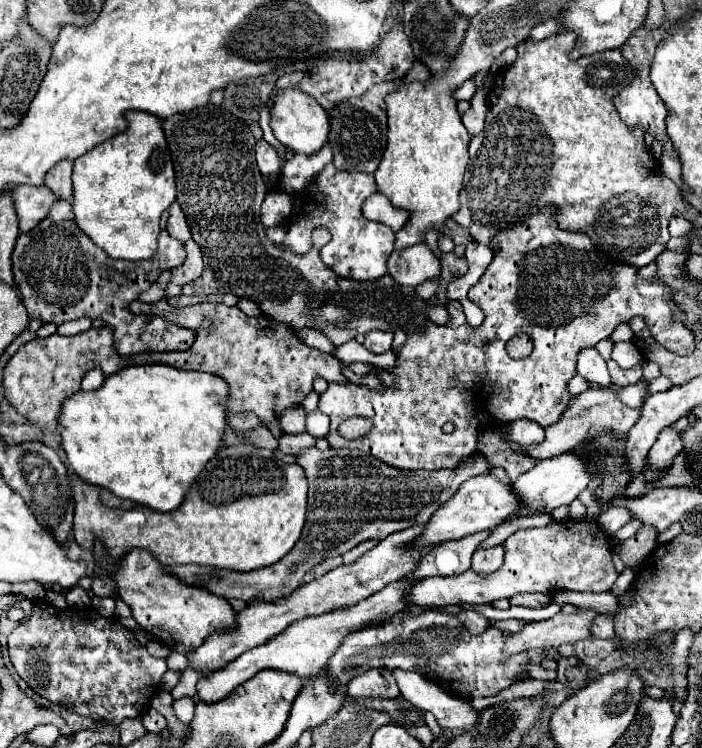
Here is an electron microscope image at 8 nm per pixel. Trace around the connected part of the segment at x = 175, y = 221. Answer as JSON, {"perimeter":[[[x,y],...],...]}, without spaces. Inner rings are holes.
{"perimeter":[[[175,201],[171,207],[169,207],[169,221],[167,221],[167,231],[171,237],[179,239],[181,243],[187,243],[191,239],[191,231],[189,231],[189,225],[187,225],[187,219],[179,207],[179,203]]]}

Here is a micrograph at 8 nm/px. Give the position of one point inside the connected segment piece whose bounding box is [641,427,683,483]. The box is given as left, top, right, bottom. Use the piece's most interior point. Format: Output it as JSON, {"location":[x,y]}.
{"location":[668,444]}

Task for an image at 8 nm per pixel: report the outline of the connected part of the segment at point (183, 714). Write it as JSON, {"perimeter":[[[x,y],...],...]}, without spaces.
{"perimeter":[[[183,697],[183,699],[173,701],[175,715],[177,715],[177,719],[179,719],[181,723],[185,723],[185,725],[193,719],[193,707],[195,707],[195,703],[193,703],[191,697]]]}

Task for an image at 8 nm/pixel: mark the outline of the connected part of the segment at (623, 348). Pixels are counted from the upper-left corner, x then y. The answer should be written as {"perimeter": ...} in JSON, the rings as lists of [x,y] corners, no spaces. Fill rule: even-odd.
{"perimeter":[[[625,341],[625,343],[615,343],[615,347],[613,347],[613,361],[619,367],[629,369],[629,367],[641,363],[643,355],[641,355],[641,351],[637,349],[637,345],[633,341]]]}

